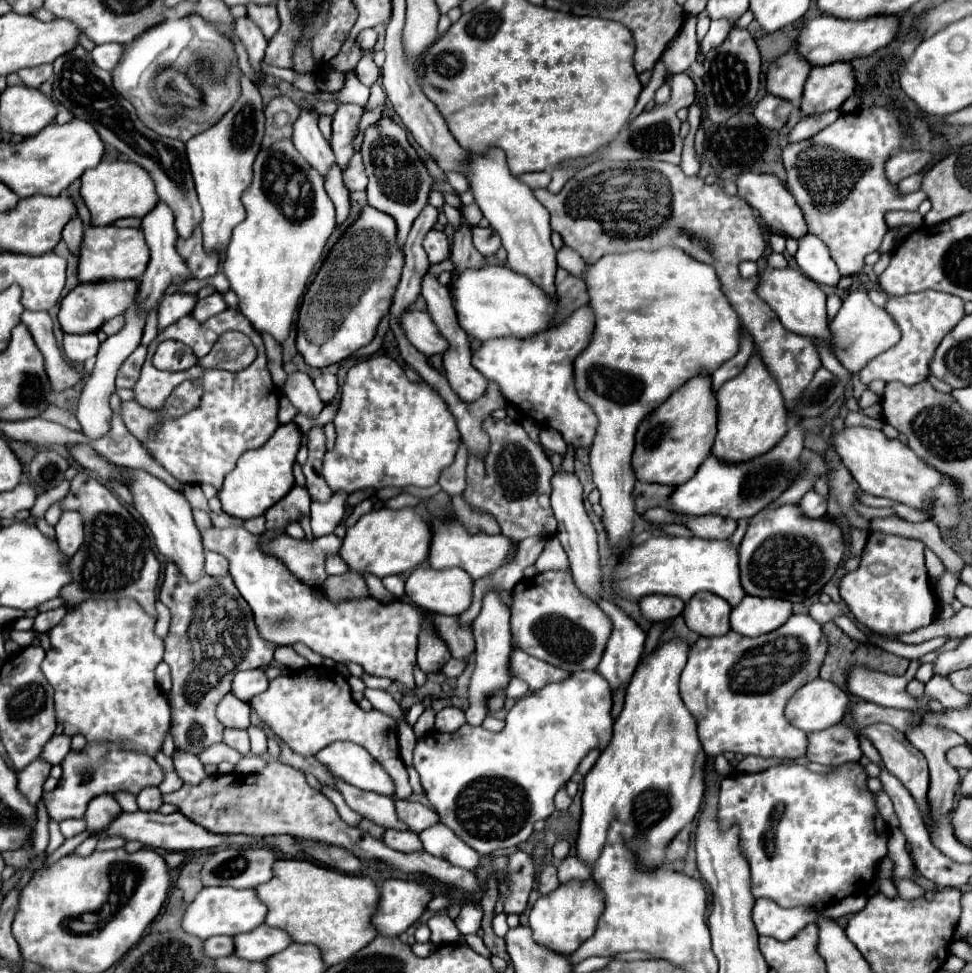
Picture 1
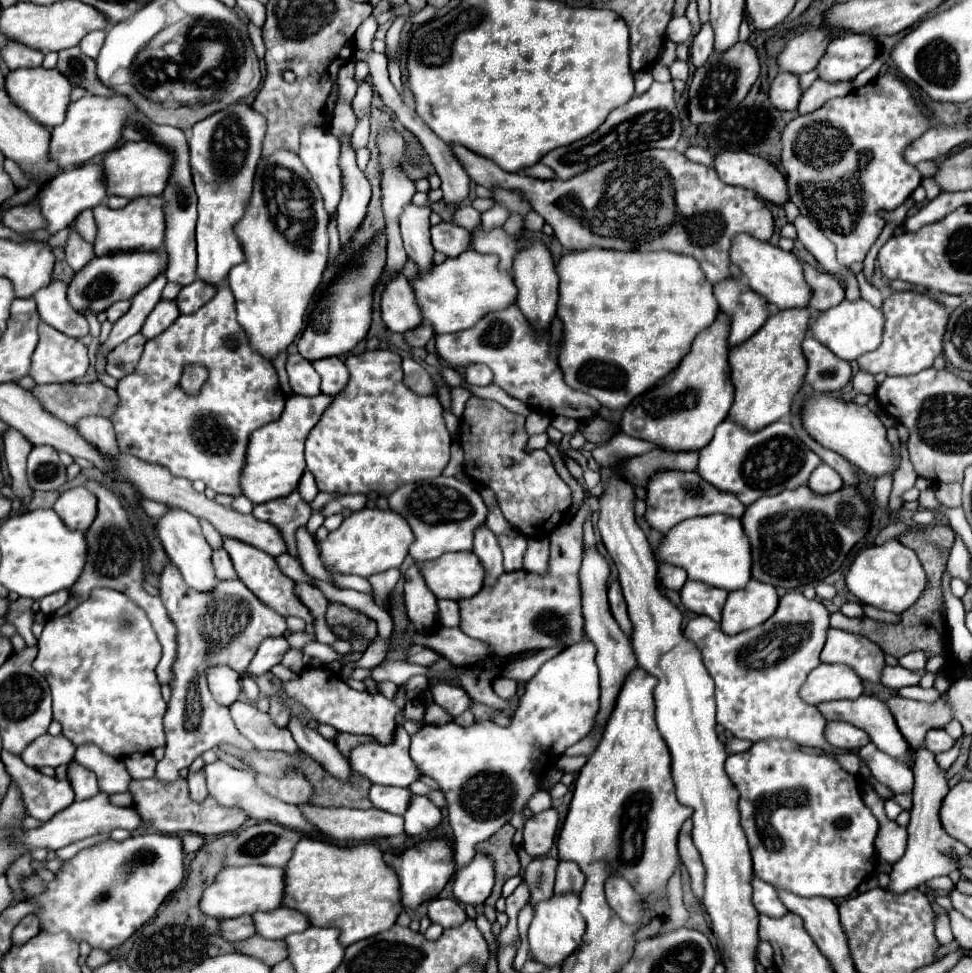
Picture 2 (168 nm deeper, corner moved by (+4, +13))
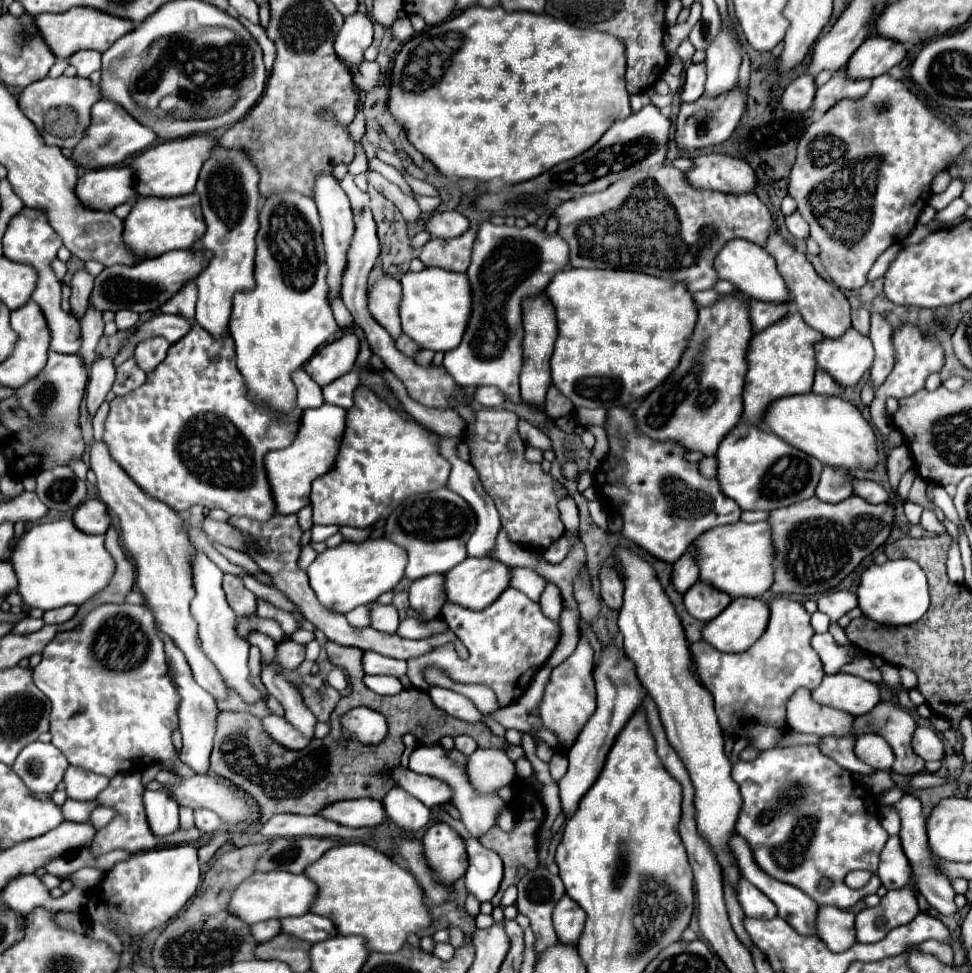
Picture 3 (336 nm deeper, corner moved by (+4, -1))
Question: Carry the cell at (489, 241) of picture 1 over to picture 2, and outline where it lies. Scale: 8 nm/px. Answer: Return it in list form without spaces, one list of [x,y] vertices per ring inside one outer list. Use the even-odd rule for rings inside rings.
[[[459,206],[455,212],[453,212],[453,222],[467,228],[471,232],[471,228],[475,228],[475,224],[481,222],[481,214],[473,208],[473,206]]]

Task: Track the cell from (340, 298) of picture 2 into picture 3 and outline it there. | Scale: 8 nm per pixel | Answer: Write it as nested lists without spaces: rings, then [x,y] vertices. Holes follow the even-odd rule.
[[[349,332],[335,340],[333,344],[325,344],[319,348],[303,366],[303,370],[319,384],[325,386],[327,382],[333,382],[335,378],[347,374],[353,368],[353,362],[359,354],[359,338]]]

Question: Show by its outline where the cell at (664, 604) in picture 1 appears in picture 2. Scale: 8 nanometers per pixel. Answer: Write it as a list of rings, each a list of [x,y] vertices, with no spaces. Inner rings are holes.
[[[659,564],[659,582],[667,588],[667,590],[681,590],[681,586],[687,580],[687,572],[679,566],[671,566],[671,564]]]

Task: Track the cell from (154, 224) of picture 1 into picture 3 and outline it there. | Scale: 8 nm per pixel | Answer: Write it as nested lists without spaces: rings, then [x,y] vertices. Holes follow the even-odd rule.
[[[99,358],[97,362],[93,362],[87,384],[87,408],[91,414],[95,414],[99,404],[105,400],[113,380],[115,380],[115,366],[111,358]]]

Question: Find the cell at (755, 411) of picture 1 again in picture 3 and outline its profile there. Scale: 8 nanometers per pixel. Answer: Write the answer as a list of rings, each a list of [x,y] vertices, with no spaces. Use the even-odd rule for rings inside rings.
[[[789,312],[783,320],[775,322],[761,334],[753,336],[747,350],[747,376],[745,376],[745,390],[743,390],[743,420],[759,426],[765,418],[765,410],[771,406],[773,400],[781,396],[793,394],[807,394],[813,386],[815,374],[815,354],[813,342],[821,340],[823,336],[813,330],[799,312]]]

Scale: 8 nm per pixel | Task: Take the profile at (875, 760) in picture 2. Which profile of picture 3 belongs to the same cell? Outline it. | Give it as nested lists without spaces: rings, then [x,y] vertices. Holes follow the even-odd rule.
[[[823,738],[821,752],[853,774],[871,776],[873,772],[877,772],[873,766],[867,766],[853,754],[853,744],[855,744],[855,738]]]

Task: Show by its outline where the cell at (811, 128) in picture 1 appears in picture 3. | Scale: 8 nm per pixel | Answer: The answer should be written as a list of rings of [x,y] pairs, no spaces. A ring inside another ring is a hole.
[[[837,70],[825,86],[817,88],[815,100],[813,100],[813,110],[817,114],[823,114],[843,98],[859,100],[859,98],[863,98],[863,94],[867,94],[869,88],[871,88],[871,80],[853,82],[843,76],[843,70]]]

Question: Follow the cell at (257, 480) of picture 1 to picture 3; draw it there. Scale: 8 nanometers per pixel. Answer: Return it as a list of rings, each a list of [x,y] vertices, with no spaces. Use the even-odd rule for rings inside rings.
[[[323,404],[301,414],[299,432],[291,446],[265,454],[265,474],[269,478],[269,488],[277,514],[297,514],[303,506],[309,504],[311,482],[333,466],[335,452],[339,450],[339,442],[343,438],[343,430],[345,410],[333,404]]]

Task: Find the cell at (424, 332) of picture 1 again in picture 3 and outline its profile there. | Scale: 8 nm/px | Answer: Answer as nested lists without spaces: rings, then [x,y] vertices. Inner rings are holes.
[[[391,276],[379,278],[369,290],[369,312],[391,334],[393,340],[397,340],[403,334],[399,320],[401,294],[401,284]]]

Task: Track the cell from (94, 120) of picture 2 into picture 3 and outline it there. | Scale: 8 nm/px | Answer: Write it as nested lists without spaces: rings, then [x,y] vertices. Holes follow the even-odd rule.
[[[99,100],[95,102],[95,108],[91,108],[91,126],[85,130],[81,142],[73,148],[73,162],[81,168],[107,168],[121,164],[125,158],[143,152],[157,140],[155,132],[147,126],[139,124],[133,116],[129,116],[119,104]]]

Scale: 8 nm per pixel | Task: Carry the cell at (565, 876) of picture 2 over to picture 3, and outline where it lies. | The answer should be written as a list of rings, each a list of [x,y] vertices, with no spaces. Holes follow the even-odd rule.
[[[567,894],[555,904],[553,910],[553,926],[557,938],[567,944],[577,944],[585,922],[585,910]]]

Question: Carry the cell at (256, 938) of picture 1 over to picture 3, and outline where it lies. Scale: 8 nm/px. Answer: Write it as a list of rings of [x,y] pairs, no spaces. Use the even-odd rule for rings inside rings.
[[[311,912],[297,918],[281,918],[281,932],[299,940],[305,938],[305,942],[313,942],[313,944],[321,942],[319,938],[331,938],[337,934],[329,918],[323,918]],[[309,938],[317,938],[317,940],[309,940]]]

